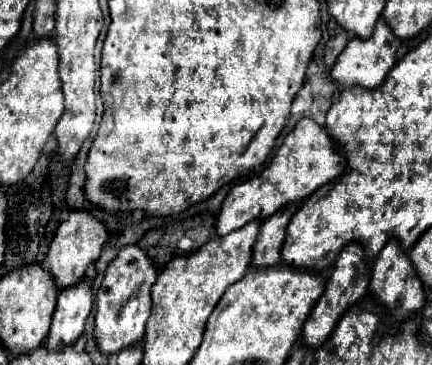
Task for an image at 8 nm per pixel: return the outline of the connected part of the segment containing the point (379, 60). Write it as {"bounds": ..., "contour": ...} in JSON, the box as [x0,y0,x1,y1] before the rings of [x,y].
{"bounds":[331,19,401,89],"contour":[[[383,19],[377,21],[373,35],[363,41],[363,39],[351,39],[347,43],[347,47],[343,49],[343,53],[337,57],[337,63],[331,71],[331,79],[335,81],[335,85],[339,85],[339,89],[351,89],[351,87],[363,87],[363,89],[377,89],[383,85],[385,75],[389,73],[389,69],[395,65],[395,53],[401,47],[401,41],[391,33],[389,27],[385,27],[387,23]]]}

